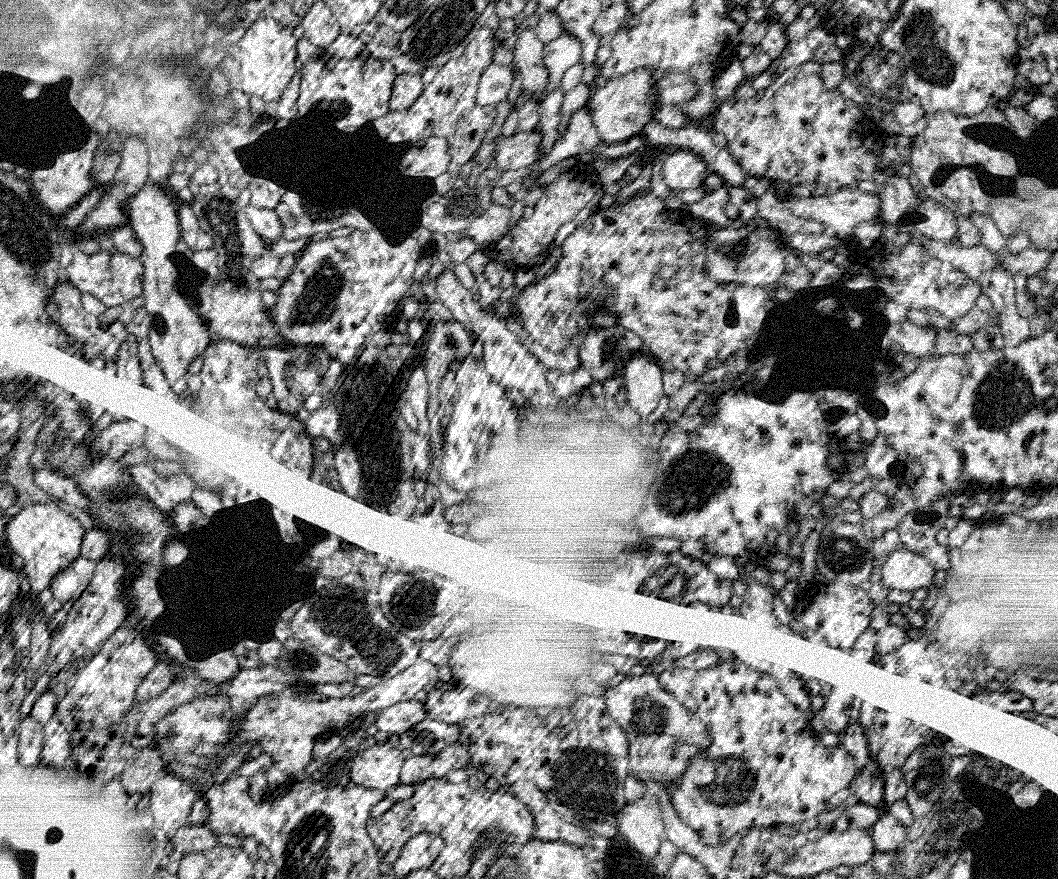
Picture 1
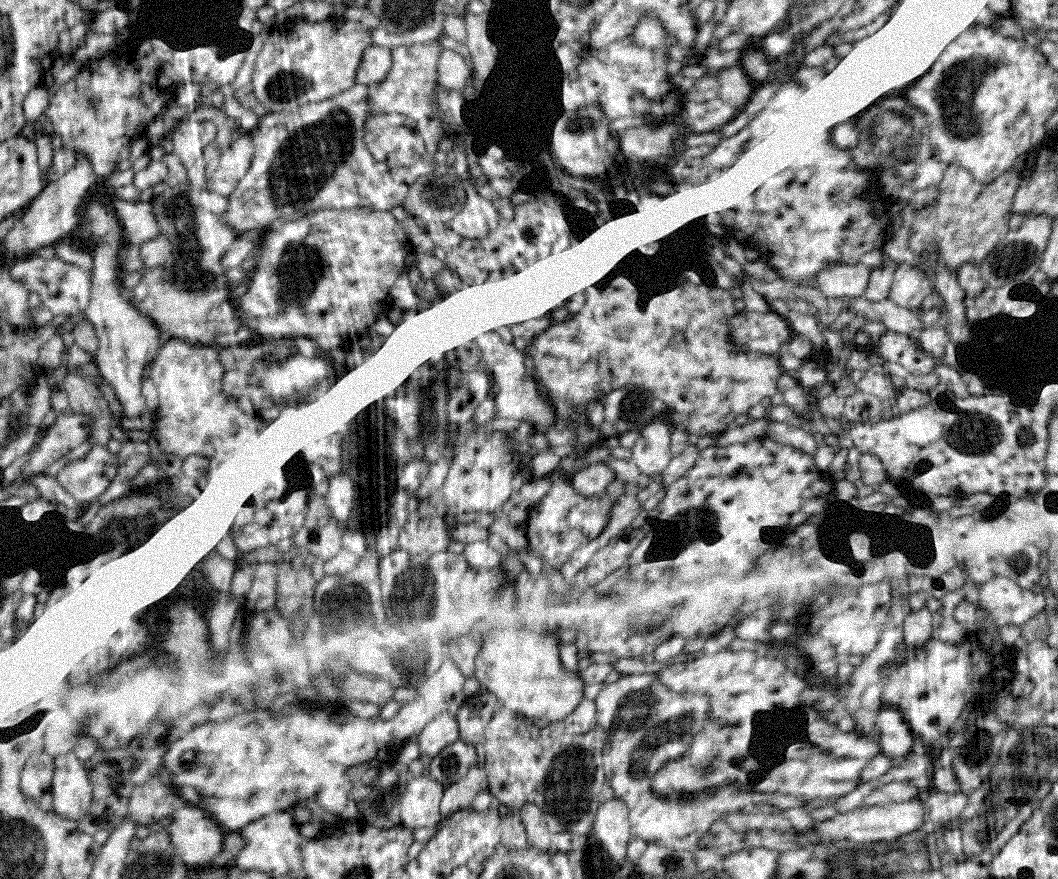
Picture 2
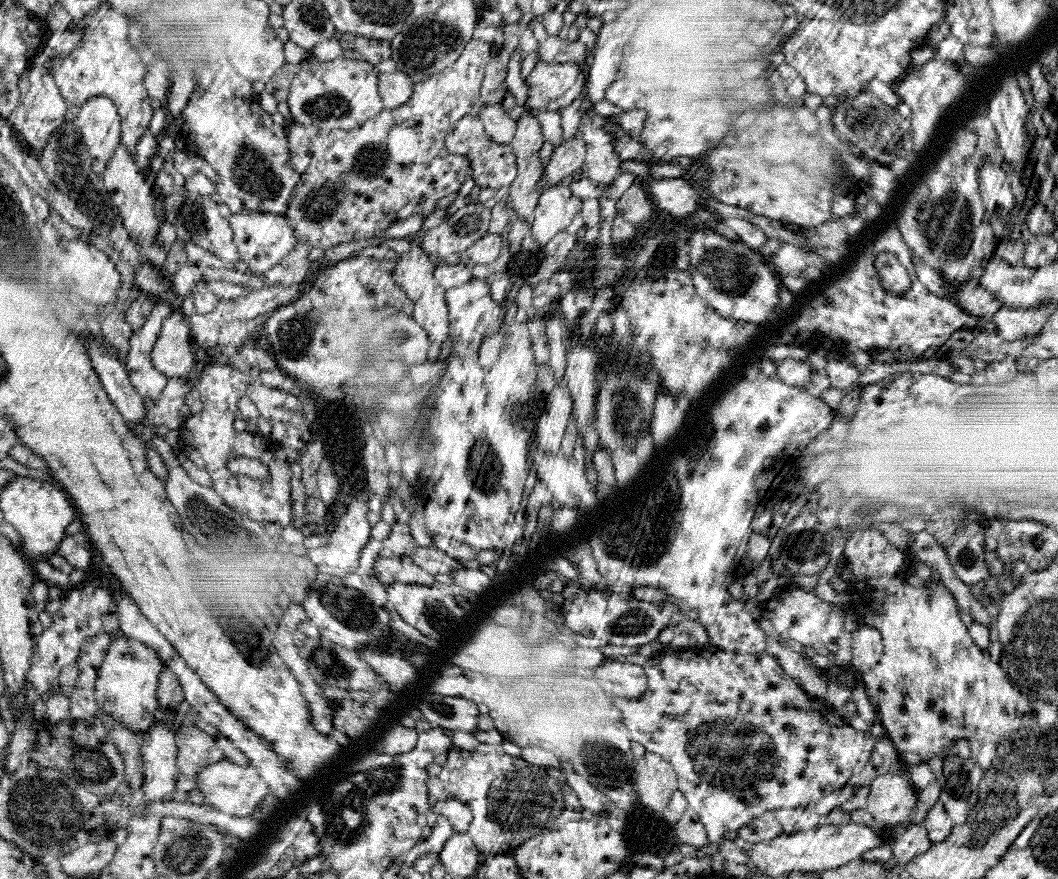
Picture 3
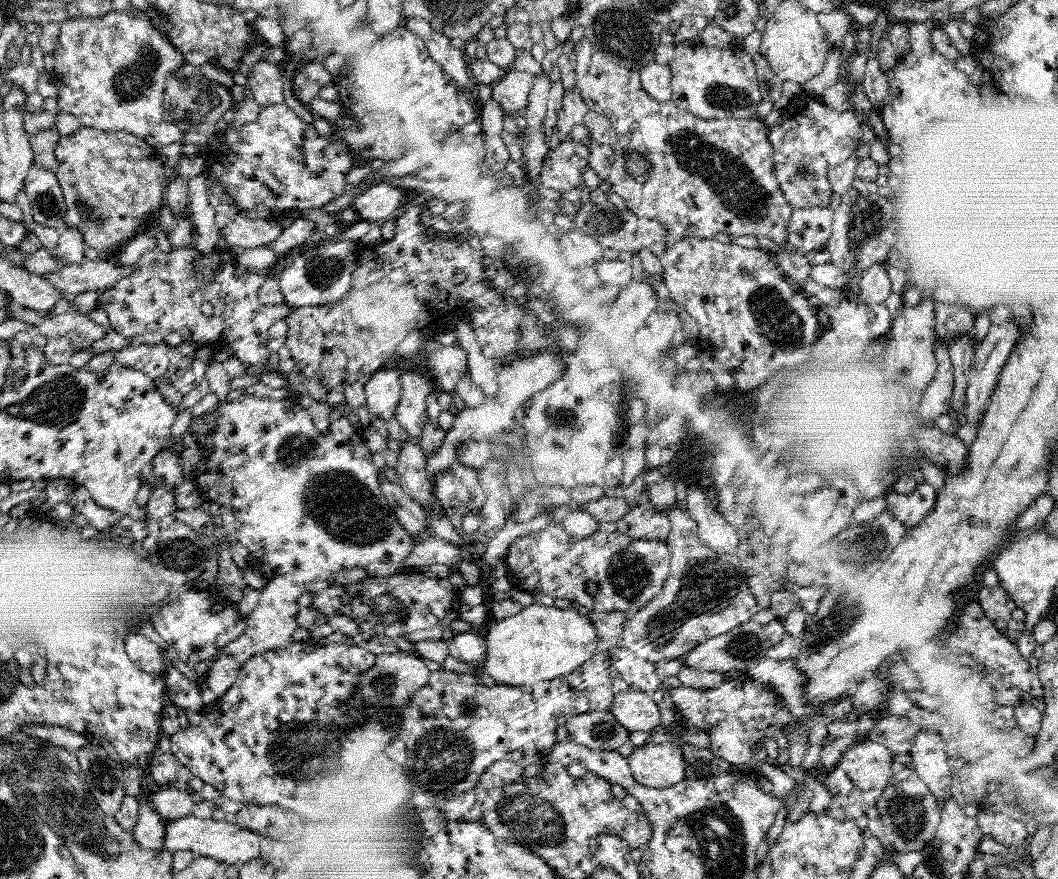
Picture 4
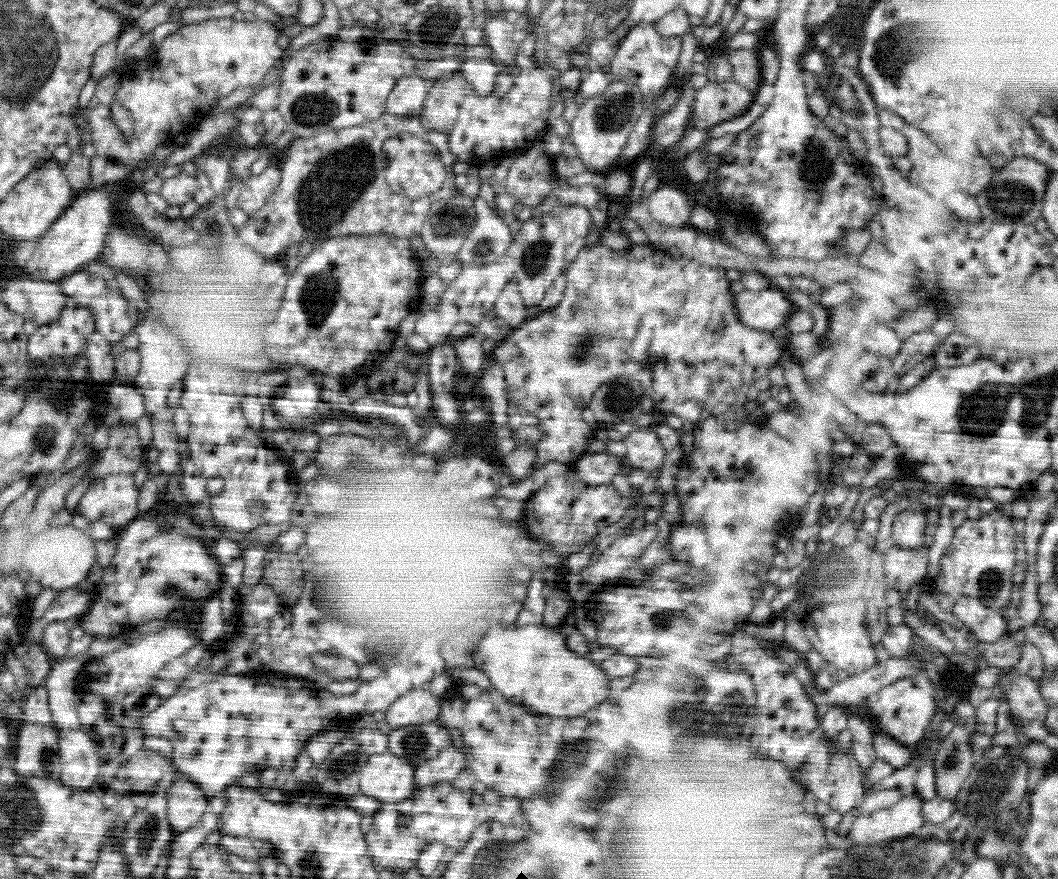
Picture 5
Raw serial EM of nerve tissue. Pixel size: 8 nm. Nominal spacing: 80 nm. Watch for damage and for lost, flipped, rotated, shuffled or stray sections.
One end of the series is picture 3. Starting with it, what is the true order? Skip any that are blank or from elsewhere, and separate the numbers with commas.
3, 4, 1, 2, 5

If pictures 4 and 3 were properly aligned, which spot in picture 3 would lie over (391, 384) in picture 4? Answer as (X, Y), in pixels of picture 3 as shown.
(650, 419)

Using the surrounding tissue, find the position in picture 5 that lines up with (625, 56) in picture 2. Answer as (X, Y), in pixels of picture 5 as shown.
(655, 38)

